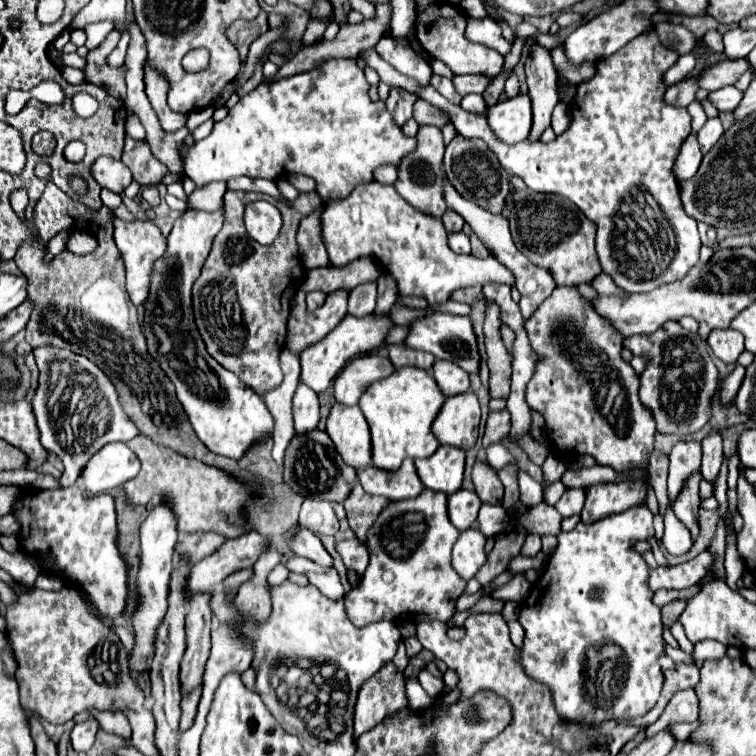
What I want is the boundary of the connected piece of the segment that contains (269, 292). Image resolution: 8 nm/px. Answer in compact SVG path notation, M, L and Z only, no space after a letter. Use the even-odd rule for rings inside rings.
M234 192L224 194L226 222L214 238L212 250L204 262L204 268L192 286L192 306L198 332L212 358L226 370L234 372L256 394L264 394L282 382L280 352L286 336L286 322L290 316L290 302L298 292L304 278L304 264L298 254L296 230L304 216L320 208L320 196L316 192L300 192L292 202L282 202L266 194ZM266 200L276 204L282 212L284 226L280 236L270 246L260 246L246 234L244 208L250 202Z

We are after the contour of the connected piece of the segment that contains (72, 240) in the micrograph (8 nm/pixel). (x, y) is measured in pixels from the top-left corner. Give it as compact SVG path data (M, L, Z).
M74 230L69 239L66 248L74 254L88 254L94 252L97 247L97 240L92 233Z

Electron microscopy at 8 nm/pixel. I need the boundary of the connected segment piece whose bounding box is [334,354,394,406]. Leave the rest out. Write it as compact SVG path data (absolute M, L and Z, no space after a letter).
M366 354L348 362L348 366L334 380L336 402L356 406L362 392L376 380L388 378L394 372L394 366L382 354Z

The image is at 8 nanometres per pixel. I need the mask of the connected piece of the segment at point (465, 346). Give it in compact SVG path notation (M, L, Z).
M432 312L432 316L422 316L420 320L412 320L408 324L408 336L404 344L412 350L422 350L434 354L438 360L452 360L460 368L464 368L468 374L478 372L480 364L480 354L476 346L476 336L472 330L472 322L468 316L454 316L454 314L442 314L442 312Z

